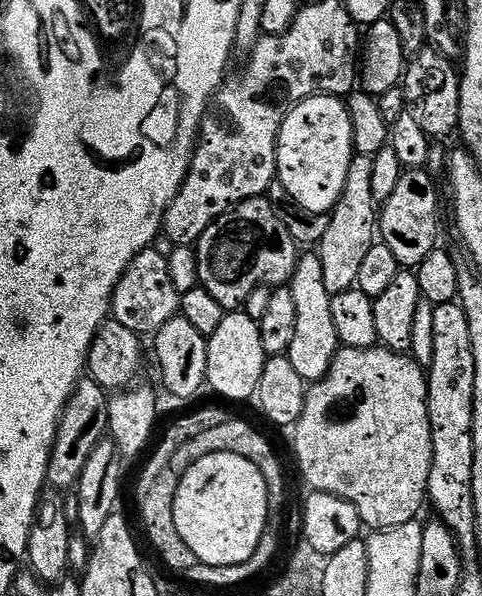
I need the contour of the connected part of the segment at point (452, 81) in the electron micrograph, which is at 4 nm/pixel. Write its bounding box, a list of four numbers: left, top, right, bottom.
[399,46,461,139]

